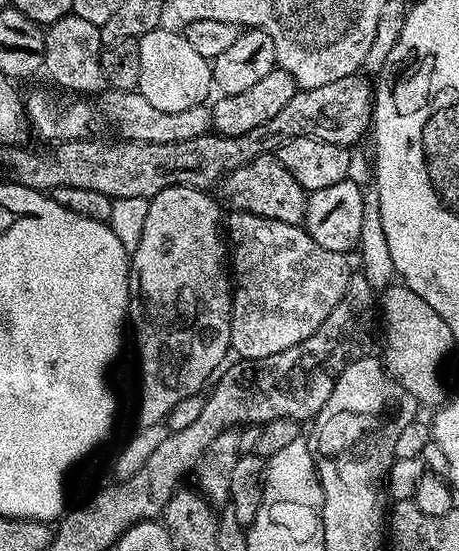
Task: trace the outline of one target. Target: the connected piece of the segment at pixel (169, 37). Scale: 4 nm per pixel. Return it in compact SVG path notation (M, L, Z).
M162 26L150 34L138 37L138 40L140 44L137 90L151 106L168 113L179 113L180 110L191 110L191 106L205 104L210 99L209 92L214 91L212 63L203 58L203 54L197 53L180 31L173 32Z

